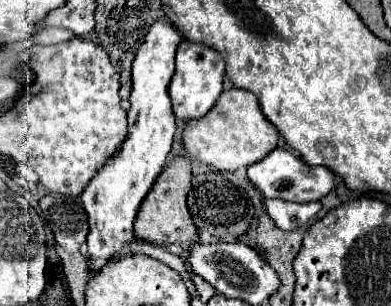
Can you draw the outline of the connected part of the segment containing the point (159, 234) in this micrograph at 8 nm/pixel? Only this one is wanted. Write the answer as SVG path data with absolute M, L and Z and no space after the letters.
M174 157L168 161L166 169L158 175L154 187L142 201L136 221L134 221L134 235L138 239L146 239L158 245L172 245L178 243L182 247L182 259L188 257L188 249L198 243L196 227L192 223L190 211L186 207L186 195L190 191L190 161L188 157Z

